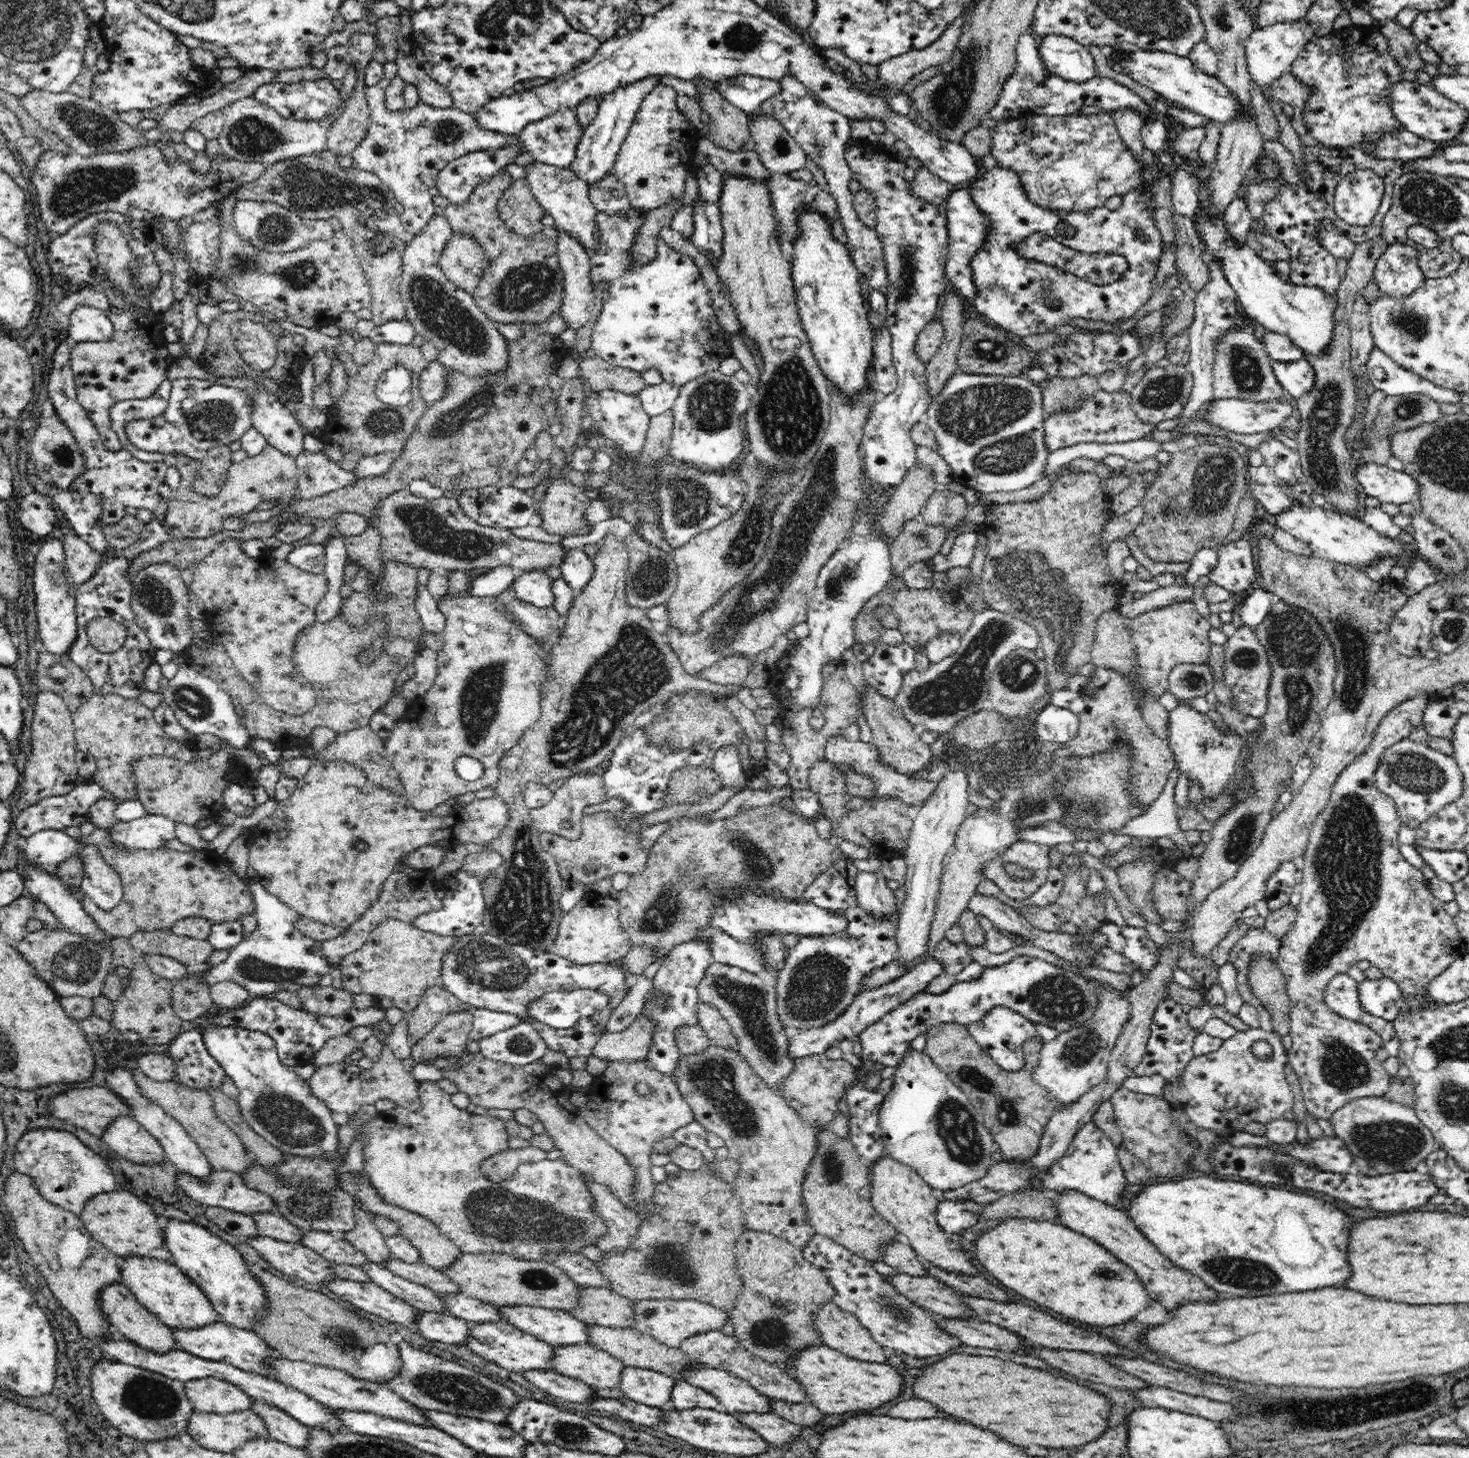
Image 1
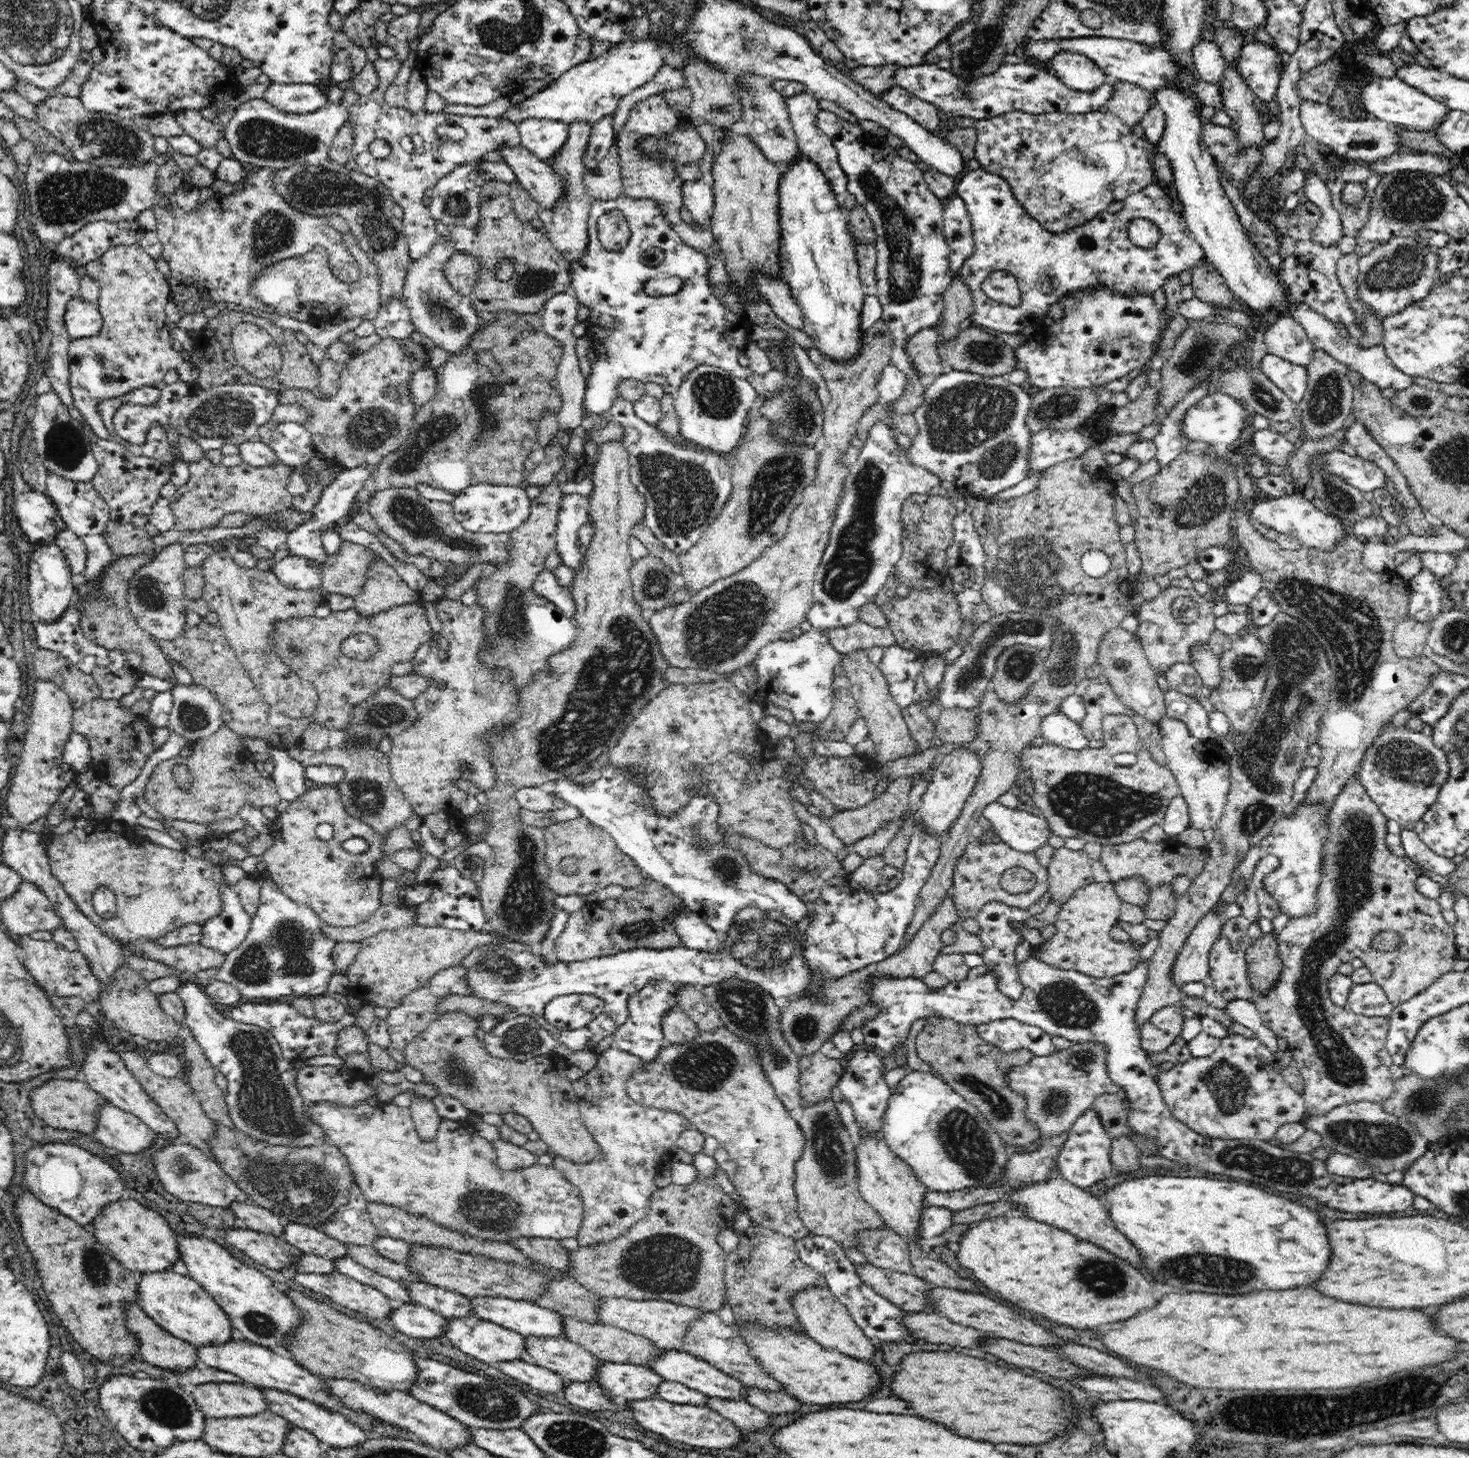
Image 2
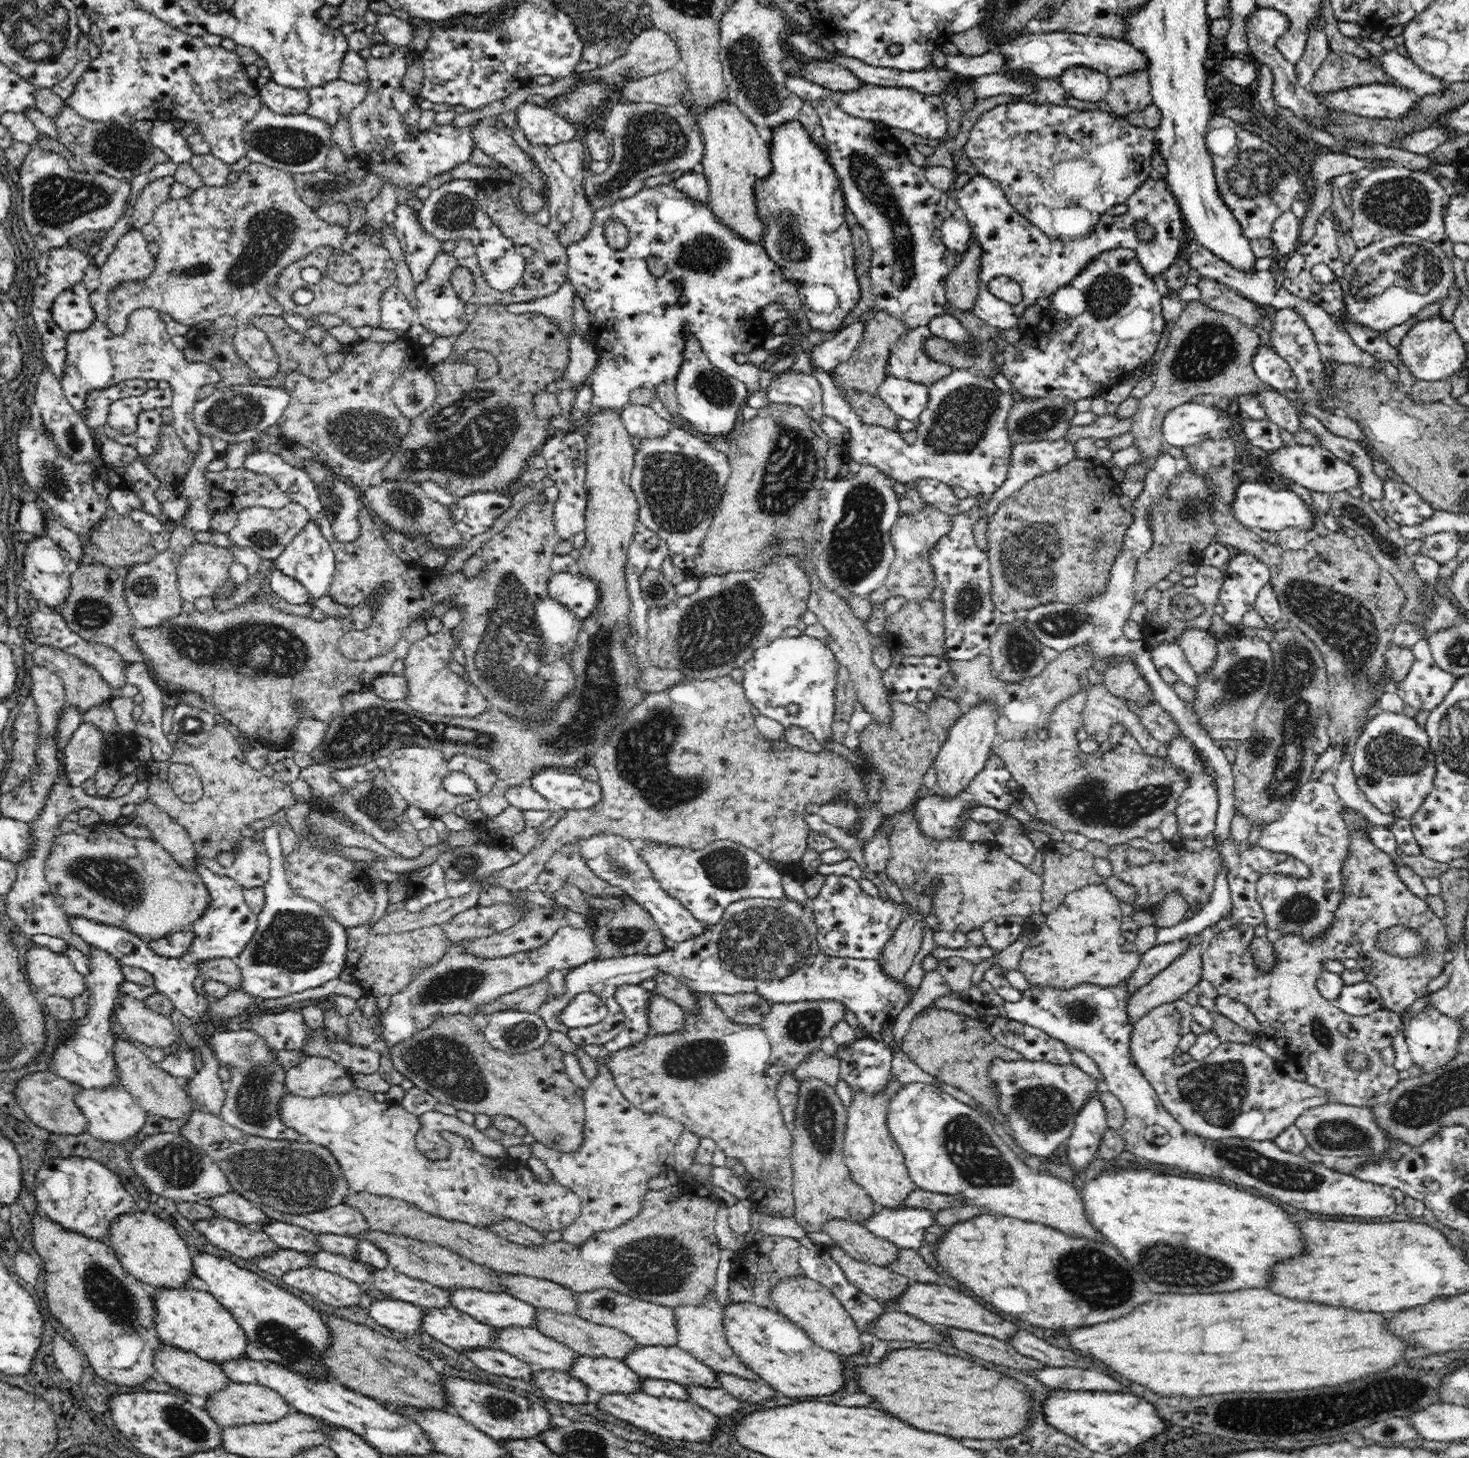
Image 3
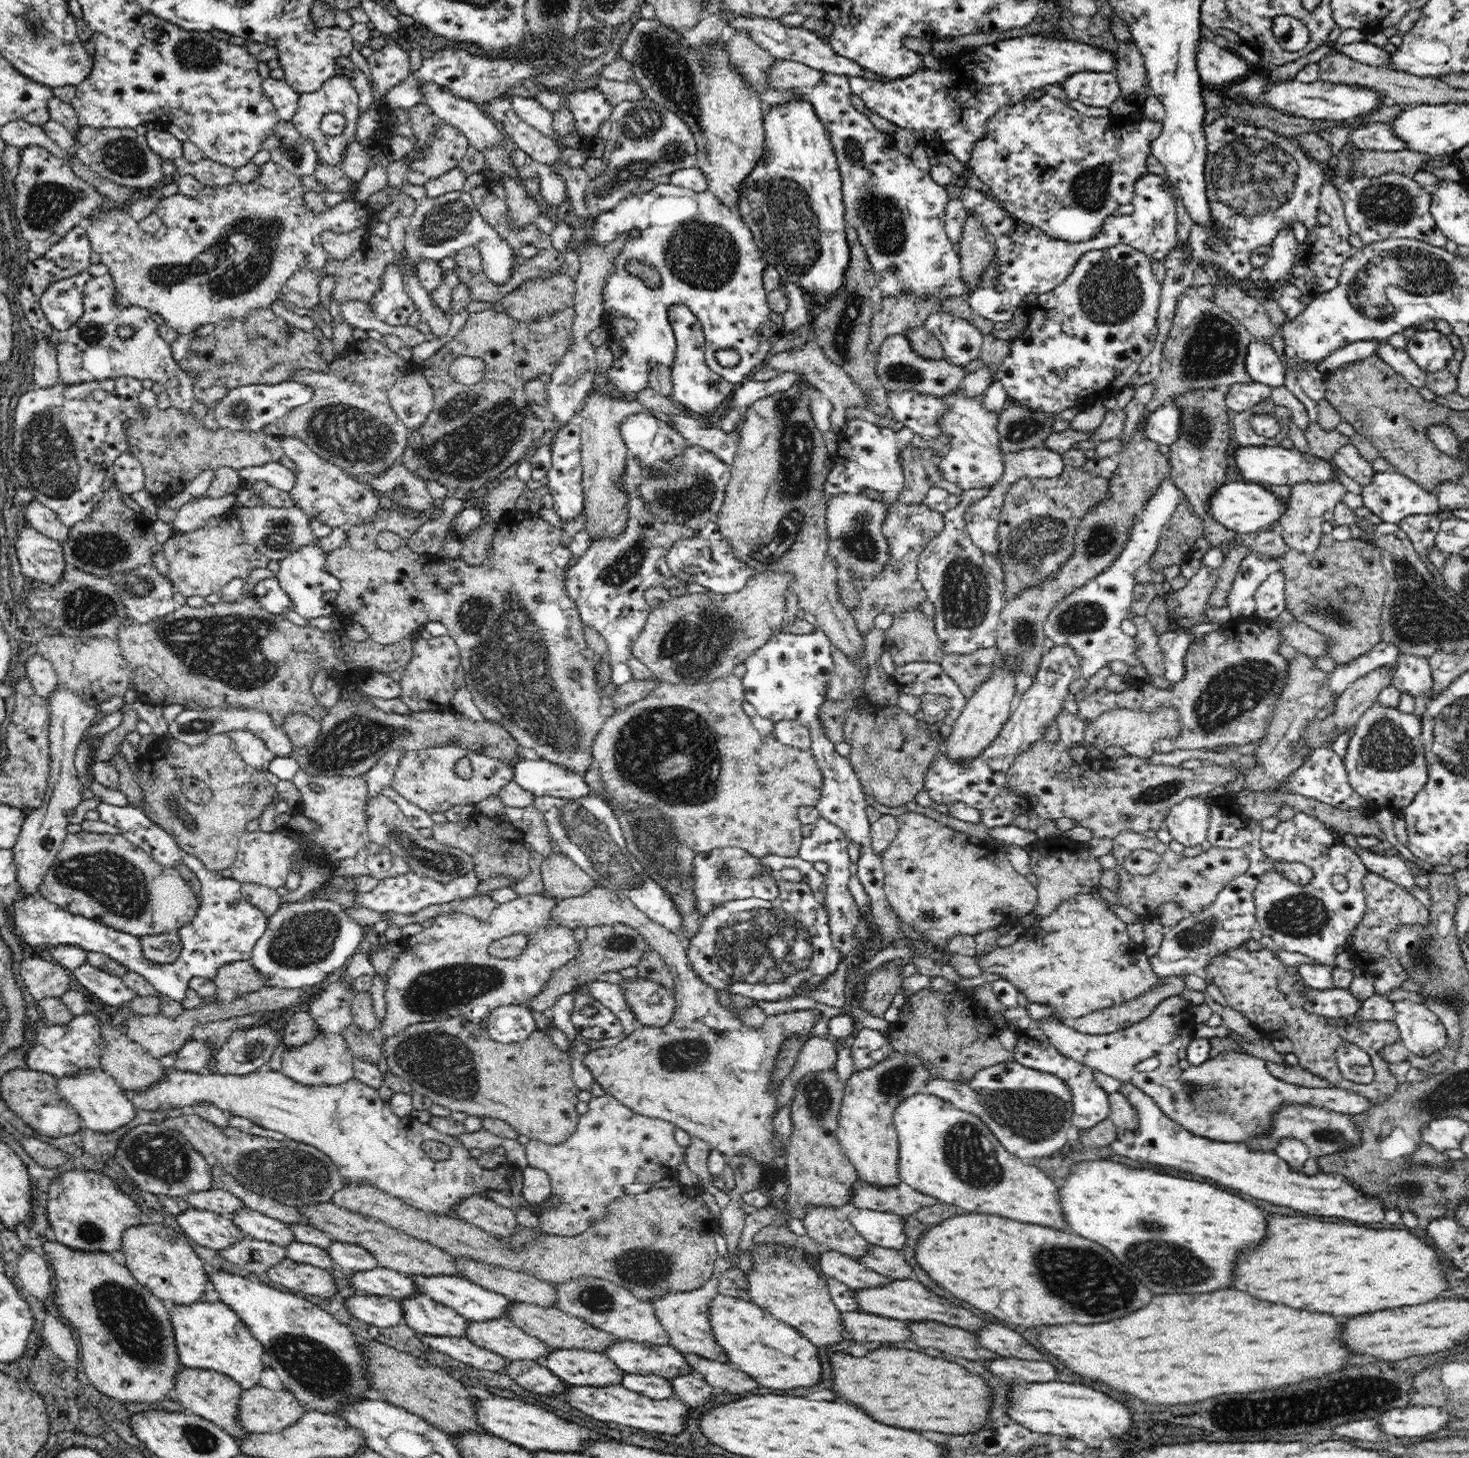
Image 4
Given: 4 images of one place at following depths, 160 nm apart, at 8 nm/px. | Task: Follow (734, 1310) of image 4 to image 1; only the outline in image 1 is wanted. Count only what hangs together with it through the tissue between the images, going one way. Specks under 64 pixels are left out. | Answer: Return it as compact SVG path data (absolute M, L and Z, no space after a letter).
M827 1345L803 1350L792 1365L783 1368L802 1382L810 1402L824 1414L872 1410L894 1400L902 1392L902 1376L894 1366L849 1358Z

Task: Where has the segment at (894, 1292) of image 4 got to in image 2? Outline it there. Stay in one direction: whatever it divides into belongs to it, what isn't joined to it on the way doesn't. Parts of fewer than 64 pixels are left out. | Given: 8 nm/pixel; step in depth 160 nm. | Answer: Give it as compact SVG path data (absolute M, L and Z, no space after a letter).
M936 1287L931 1291L931 1301L933 1302L933 1308L930 1309L931 1312L947 1316L952 1322L959 1323L962 1326L972 1326L976 1330L987 1331L998 1338L1008 1338L1008 1340L1022 1342L1022 1344L1044 1348L1068 1346L1066 1345L1068 1340L1062 1340L1056 1334L1048 1334L1040 1324L1032 1322L1030 1318L1018 1316L1010 1308L1006 1308L1006 1306L1002 1306L1002 1304L982 1296L982 1294L972 1294L972 1292L962 1292L952 1288Z

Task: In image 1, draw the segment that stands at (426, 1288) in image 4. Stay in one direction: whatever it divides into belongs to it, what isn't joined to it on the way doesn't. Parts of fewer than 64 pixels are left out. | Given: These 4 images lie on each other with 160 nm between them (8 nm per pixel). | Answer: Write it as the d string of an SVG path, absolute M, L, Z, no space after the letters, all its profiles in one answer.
M502 1306L500 1315L518 1330L523 1330L554 1348L588 1345L591 1342L588 1324L562 1310L536 1306Z

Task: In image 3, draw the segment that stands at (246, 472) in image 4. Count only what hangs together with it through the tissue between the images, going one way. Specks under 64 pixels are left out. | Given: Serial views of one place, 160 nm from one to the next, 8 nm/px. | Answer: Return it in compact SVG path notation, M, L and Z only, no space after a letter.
M255 449L246 451L243 467L270 476L292 501L307 508L311 520L317 522L319 532L329 543L336 541L331 527L332 516L325 512L318 485L306 472L289 466L278 454Z

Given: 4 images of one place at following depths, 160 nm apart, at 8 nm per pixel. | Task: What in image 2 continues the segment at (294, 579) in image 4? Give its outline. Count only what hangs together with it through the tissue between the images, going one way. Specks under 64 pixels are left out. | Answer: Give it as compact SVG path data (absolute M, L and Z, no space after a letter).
M357 467L354 469L344 469L343 472L337 476L327 487L322 489L320 500L316 506L311 510L311 518L306 519L300 526L291 530L287 534L287 546L289 555L299 555L303 558L314 559L320 565L326 562L328 553L324 550L322 537L343 521L346 521L352 514L352 502L356 498L358 491L372 476L376 467Z

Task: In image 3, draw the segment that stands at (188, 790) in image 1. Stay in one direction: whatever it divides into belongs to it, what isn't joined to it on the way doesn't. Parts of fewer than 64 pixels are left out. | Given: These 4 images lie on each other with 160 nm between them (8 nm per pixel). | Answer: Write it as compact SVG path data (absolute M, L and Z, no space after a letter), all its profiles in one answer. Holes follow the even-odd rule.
M218 724L210 728L206 741L198 747L178 740L168 760L149 762L145 768L145 777L149 802L186 829L194 845L195 855L204 859L216 859L222 853L234 853L243 839L241 830L250 822L272 817L276 812L297 803L290 785L276 780L274 776L269 778L261 770L250 766L234 734ZM171 763L190 765L199 772L202 798L196 803L182 802L177 798L167 781Z

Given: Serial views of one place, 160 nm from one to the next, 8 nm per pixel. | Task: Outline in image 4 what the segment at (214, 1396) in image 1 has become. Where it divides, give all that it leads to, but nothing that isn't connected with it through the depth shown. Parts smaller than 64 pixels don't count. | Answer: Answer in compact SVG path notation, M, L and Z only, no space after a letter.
M256 1385L240 1392L235 1422L247 1433L280 1432L293 1426L306 1411L292 1392Z

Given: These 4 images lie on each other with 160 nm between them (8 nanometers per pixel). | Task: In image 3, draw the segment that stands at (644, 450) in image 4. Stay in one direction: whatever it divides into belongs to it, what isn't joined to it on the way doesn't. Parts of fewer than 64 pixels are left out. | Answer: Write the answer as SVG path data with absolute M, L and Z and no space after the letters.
M629 404L619 413L625 429L633 439L662 438L672 429L672 424L652 406Z

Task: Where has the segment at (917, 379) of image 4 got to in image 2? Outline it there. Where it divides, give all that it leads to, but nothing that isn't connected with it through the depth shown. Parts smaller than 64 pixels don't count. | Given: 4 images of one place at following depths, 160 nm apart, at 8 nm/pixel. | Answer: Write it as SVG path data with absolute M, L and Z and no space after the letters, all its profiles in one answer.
M937 326L920 330L908 341L907 352L919 376L943 374L944 365L938 357L939 341L940 333Z

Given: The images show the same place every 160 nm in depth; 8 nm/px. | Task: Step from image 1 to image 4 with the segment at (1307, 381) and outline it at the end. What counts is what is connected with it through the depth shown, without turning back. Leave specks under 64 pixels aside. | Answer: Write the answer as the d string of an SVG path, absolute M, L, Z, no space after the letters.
M1256 340L1248 346L1246 367L1252 382L1272 388L1284 386L1286 370L1274 348Z

